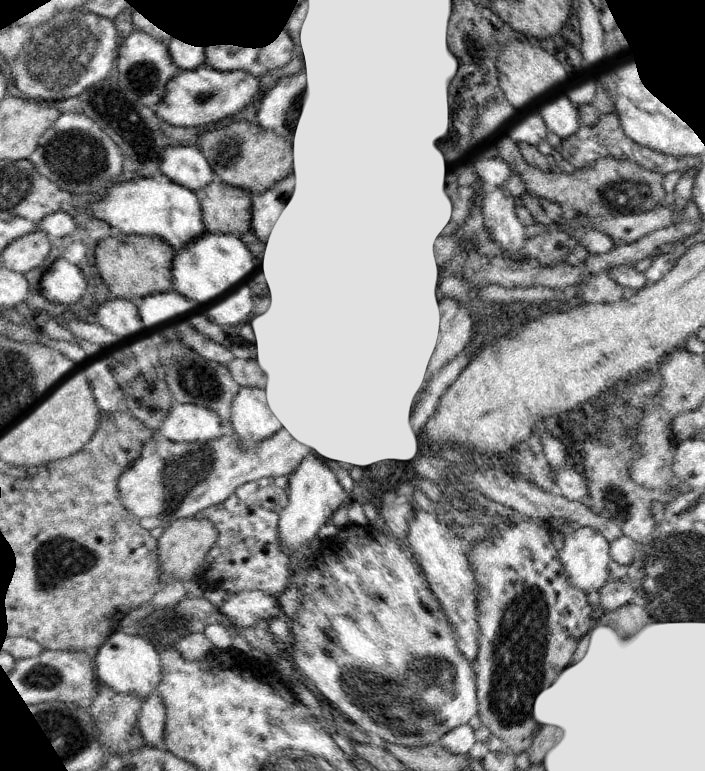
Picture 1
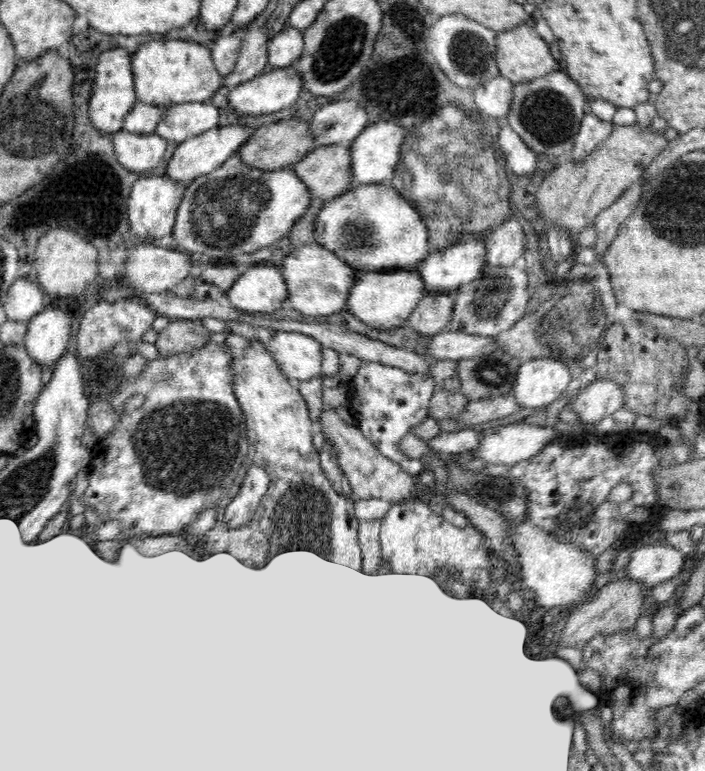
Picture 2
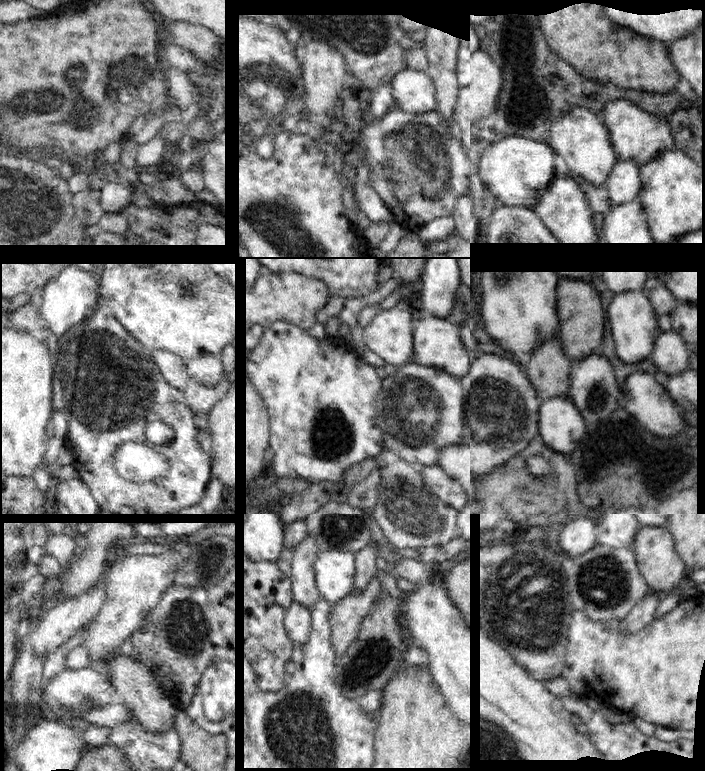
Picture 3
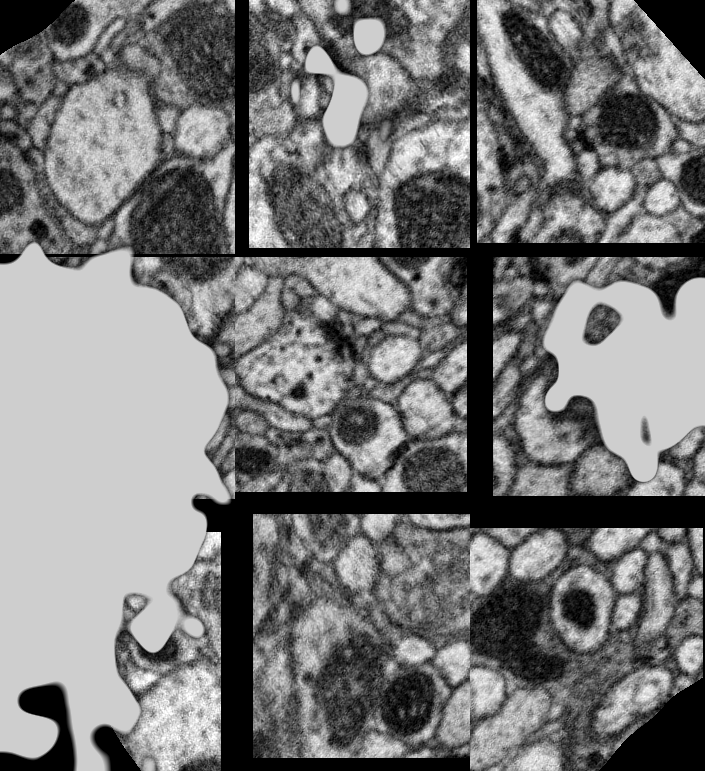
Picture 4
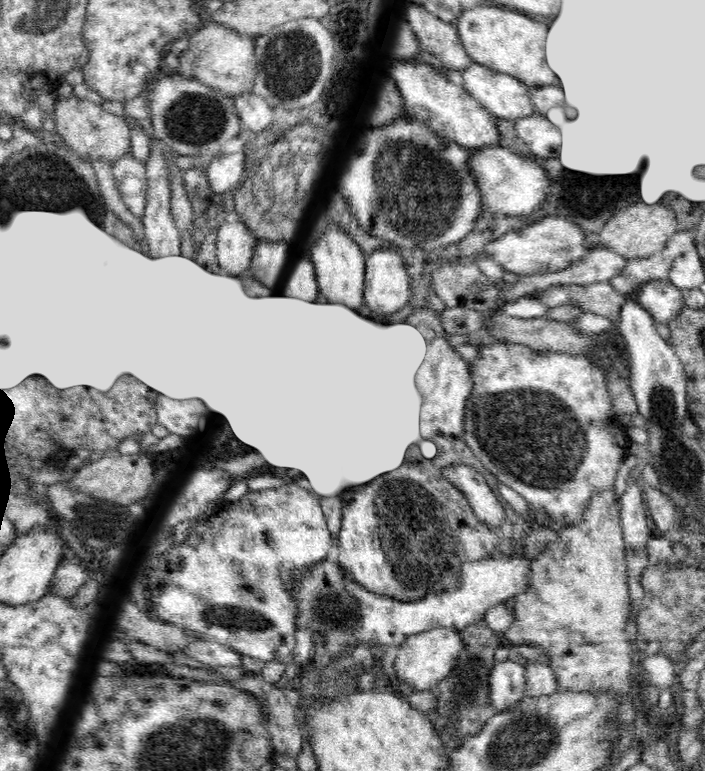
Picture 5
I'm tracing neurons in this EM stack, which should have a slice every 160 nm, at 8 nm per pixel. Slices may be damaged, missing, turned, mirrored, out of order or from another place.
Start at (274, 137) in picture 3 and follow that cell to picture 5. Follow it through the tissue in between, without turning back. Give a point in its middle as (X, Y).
(543, 432)

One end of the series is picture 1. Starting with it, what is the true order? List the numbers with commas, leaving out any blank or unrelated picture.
1, 5, 2, 4, 3

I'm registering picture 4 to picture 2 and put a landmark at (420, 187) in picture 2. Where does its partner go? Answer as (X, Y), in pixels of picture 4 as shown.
(446, 555)

